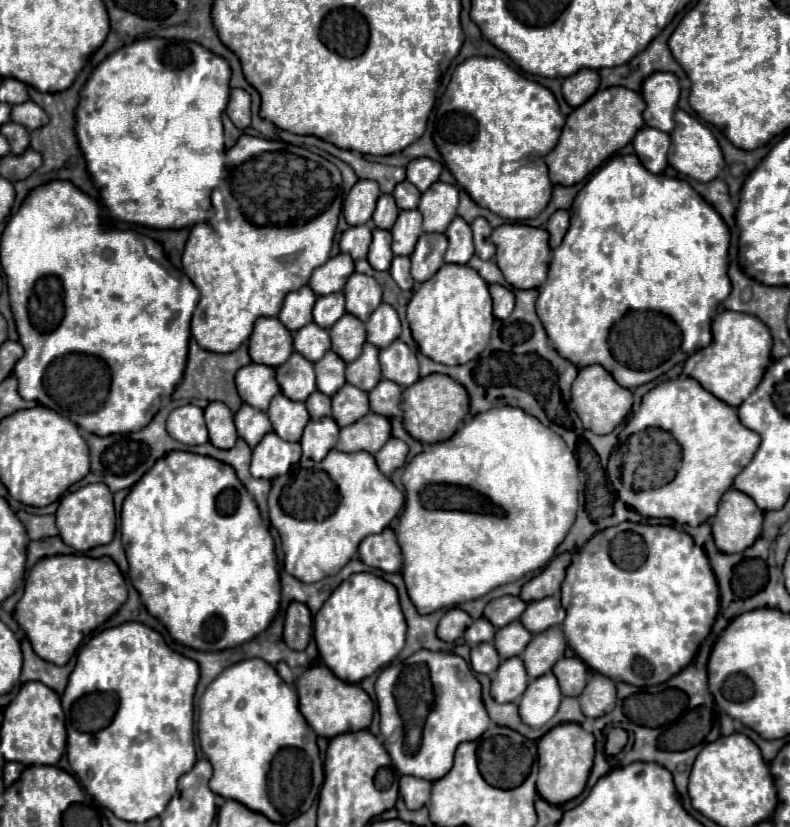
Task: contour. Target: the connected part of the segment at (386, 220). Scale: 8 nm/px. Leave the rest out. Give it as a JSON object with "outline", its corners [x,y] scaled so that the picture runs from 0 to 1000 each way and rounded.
{"outline":[[[481,235],[478,247],[476,247],[476,254],[473,254],[473,261],[471,261],[471,268],[478,276],[494,278],[494,273],[499,271],[499,264],[501,261],[504,261],[504,249],[501,249],[496,235]]]}

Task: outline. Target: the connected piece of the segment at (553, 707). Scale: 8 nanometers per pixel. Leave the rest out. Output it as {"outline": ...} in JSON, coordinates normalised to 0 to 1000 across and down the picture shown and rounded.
{"outline":[[[689,815],[686,820],[671,822],[658,846],[661,873],[676,880],[689,878],[704,863],[709,846],[711,837],[706,834],[706,822],[701,820],[701,815]]]}

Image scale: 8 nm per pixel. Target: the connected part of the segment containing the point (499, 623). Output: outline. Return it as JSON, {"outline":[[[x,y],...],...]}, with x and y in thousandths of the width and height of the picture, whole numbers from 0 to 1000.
{"outline":[[[635,721],[635,723],[628,723],[628,726],[618,728],[618,733],[613,735],[613,745],[628,759],[635,759],[643,752],[658,747],[658,742],[663,738],[666,738],[666,728],[661,728],[661,723],[656,723],[656,721]]]}

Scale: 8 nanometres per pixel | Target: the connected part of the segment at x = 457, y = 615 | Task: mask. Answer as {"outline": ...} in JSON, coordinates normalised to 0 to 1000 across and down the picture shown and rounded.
{"outline":[[[570,735],[565,738],[565,742],[559,745],[557,755],[554,755],[554,769],[565,776],[575,776],[577,771],[582,771],[590,762],[590,757],[595,757],[597,745],[582,735]]]}

